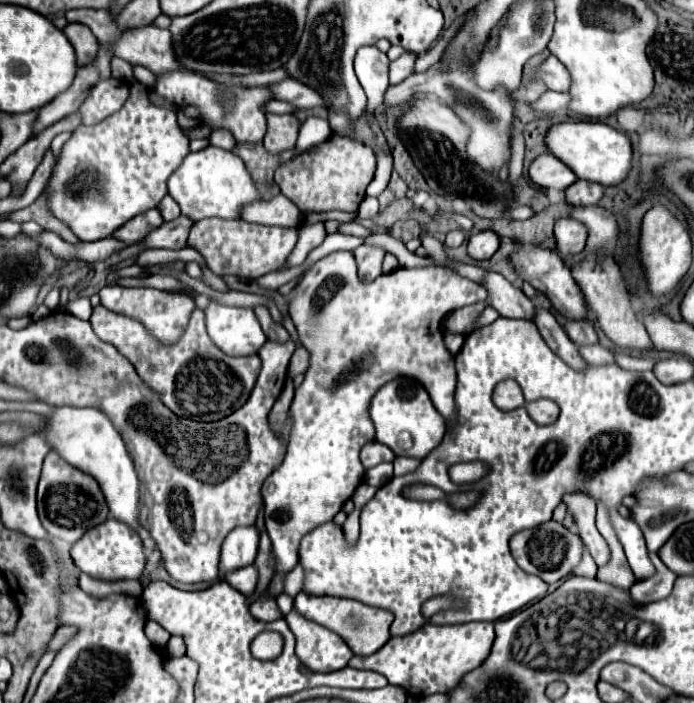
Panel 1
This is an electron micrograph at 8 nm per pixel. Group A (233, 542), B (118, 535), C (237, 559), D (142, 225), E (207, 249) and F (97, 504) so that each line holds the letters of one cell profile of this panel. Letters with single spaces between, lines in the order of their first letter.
A C
B
D
E
F

